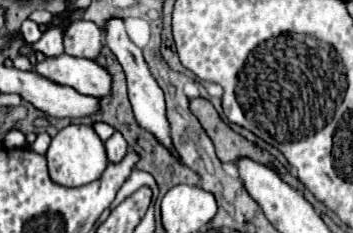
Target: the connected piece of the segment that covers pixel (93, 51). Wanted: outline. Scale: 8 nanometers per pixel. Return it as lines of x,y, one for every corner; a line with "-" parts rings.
77,20
65,30
65,52
95,60
101,54
103,32
95,22

